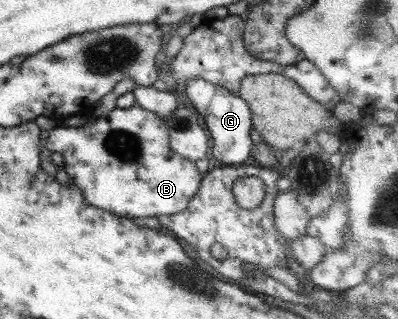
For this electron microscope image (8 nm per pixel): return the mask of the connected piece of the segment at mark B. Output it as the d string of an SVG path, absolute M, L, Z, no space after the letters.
M132 106L128 109L116 108L112 113L109 113L103 118L98 118L94 124L85 124L80 127L54 127L50 132L50 136L45 140L46 148L52 153L57 152L64 157L64 170L70 176L71 184L76 185L82 190L84 199L88 201L92 206L97 206L98 209L110 211L116 213L118 216L129 217L130 219L146 218L146 217L166 217L174 214L179 214L184 210L187 210L190 199L198 192L200 188L201 180L204 174L201 174L196 166L196 162L184 159L176 152L172 151L169 141L170 136L168 134L168 126L165 124L165 120L160 119L156 114L144 110L140 106Z

